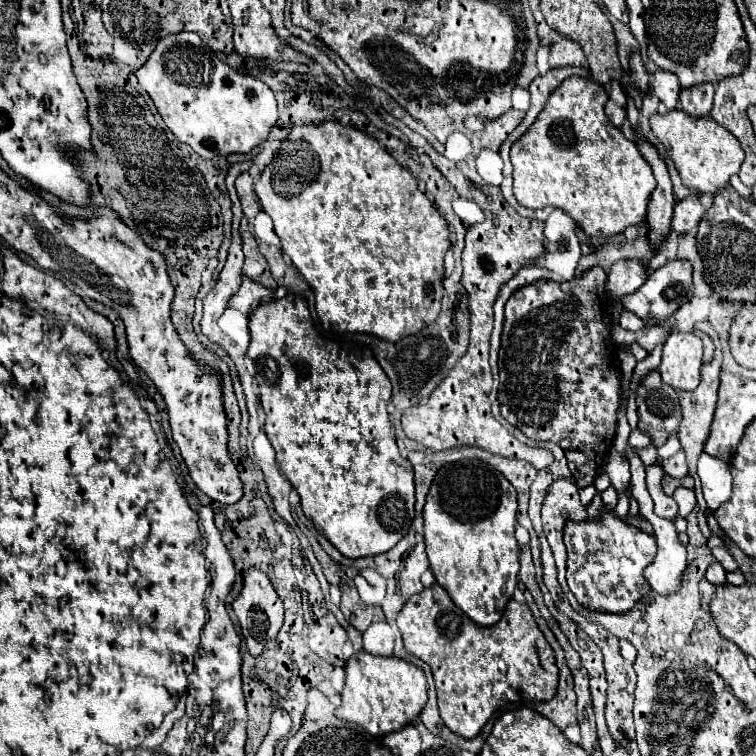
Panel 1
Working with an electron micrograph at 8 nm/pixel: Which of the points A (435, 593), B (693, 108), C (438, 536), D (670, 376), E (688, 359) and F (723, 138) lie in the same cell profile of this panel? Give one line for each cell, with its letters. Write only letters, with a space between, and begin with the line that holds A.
A
B
C
D E
F

